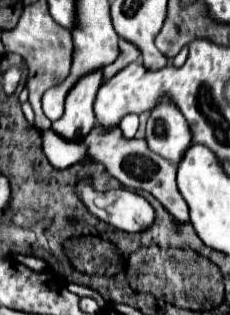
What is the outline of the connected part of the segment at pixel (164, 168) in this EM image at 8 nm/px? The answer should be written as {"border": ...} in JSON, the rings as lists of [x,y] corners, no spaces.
{"border":[[[96,127],[90,131],[90,135],[84,139],[88,153],[92,155],[94,161],[102,163],[112,177],[116,177],[122,185],[128,185],[132,189],[144,189],[152,193],[162,207],[172,215],[176,223],[188,223],[188,205],[182,197],[176,182],[177,167],[164,159],[160,159],[154,151],[148,149],[146,139],[130,139],[126,141],[120,129],[108,131],[108,135],[100,135]]]}

